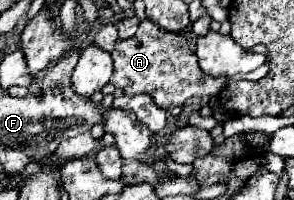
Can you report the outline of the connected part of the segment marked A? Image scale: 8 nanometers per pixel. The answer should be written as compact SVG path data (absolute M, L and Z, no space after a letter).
M143 20L139 24L139 30L133 38L117 40L111 56L115 62L115 70L111 76L113 86L121 88L127 96L141 92L151 94L153 102L165 110L183 106L185 100L191 96L217 96L225 84L221 82L221 78L205 78L205 74L201 74L197 56L181 34L161 30L149 20Z

